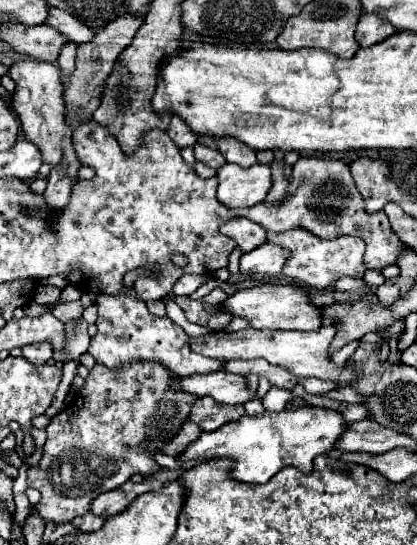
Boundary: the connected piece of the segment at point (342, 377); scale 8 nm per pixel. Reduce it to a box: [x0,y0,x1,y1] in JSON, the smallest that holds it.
[190,324,354,382]

